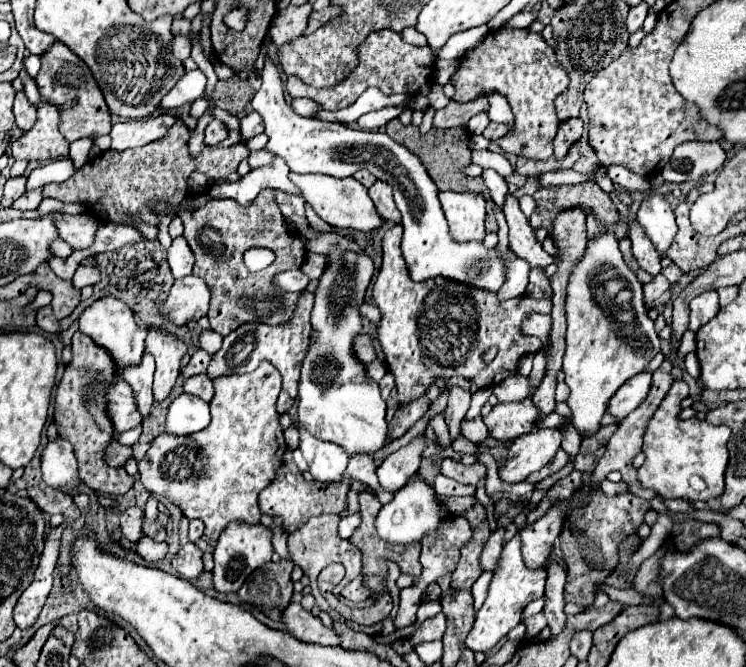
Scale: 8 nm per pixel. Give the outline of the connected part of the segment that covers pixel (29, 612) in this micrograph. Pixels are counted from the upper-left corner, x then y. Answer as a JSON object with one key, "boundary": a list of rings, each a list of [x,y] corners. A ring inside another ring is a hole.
{"boundary":[[[62,525],[56,527],[48,535],[40,567],[36,569],[32,583],[28,585],[28,589],[20,595],[20,599],[16,603],[14,623],[18,625],[18,629],[32,627],[44,607],[44,601],[52,589],[52,573],[56,569],[56,561],[60,555],[60,537],[62,537]]]}

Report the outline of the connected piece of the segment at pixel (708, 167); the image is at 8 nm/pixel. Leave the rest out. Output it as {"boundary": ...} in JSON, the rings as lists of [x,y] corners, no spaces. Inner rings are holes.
{"boundary":[[[688,141],[674,149],[668,165],[660,175],[670,183],[698,181],[704,175],[718,171],[726,163],[726,153],[718,141]]]}

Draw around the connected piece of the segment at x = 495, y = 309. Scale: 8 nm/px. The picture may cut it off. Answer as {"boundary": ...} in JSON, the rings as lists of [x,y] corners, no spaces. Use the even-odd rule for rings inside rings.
{"boundary":[[[394,225],[382,239],[382,265],[374,279],[374,301],[380,309],[380,323],[376,339],[386,355],[386,367],[396,379],[398,403],[416,401],[434,377],[470,377],[478,387],[494,387],[508,377],[518,375],[518,361],[522,355],[536,353],[544,345],[538,337],[520,333],[522,319],[536,311],[549,314],[548,299],[532,299],[528,295],[498,301],[490,291],[480,291],[470,285],[446,281],[442,277],[424,283],[414,283],[406,271],[400,251],[402,225]],[[496,345],[496,359],[486,365],[482,353]]]}

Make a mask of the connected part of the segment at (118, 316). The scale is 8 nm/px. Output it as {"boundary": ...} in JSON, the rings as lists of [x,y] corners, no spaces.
{"boundary":[[[102,297],[94,301],[80,317],[80,333],[92,337],[96,345],[108,349],[108,353],[116,359],[116,377],[120,377],[128,365],[140,363],[140,355],[144,353],[144,339],[148,335],[134,321],[134,313],[128,309],[128,305],[116,297]]]}

